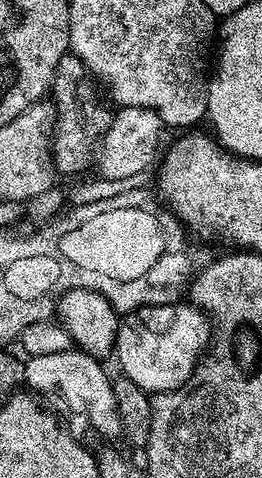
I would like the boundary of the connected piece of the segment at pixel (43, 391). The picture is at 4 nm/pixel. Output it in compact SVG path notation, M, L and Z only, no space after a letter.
M79 348L71 349L52 350L49 354L36 354L32 359L27 359L24 362L24 381L27 389L44 398L49 394L60 394L60 398L64 398L64 402L68 402L68 406L76 406L76 410L88 410L88 414L92 414L92 422L96 422L96 426L100 426L99 437L101 439L106 440L114 437L115 434L119 435L121 433L120 417L118 416L118 408L112 391L113 379L108 378L107 372L100 367L103 365L91 354L86 354Z

